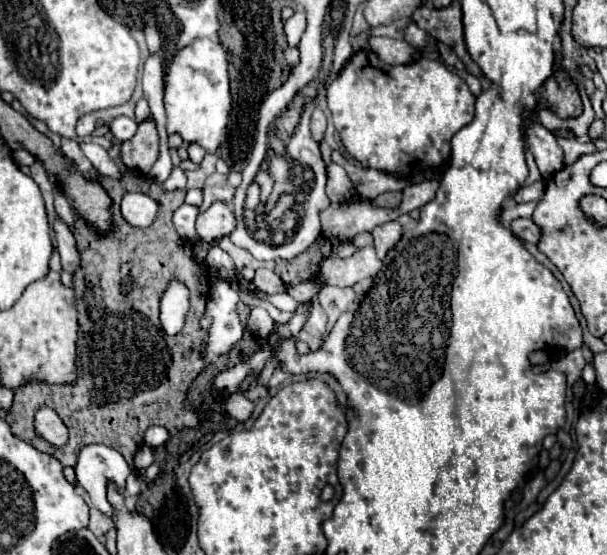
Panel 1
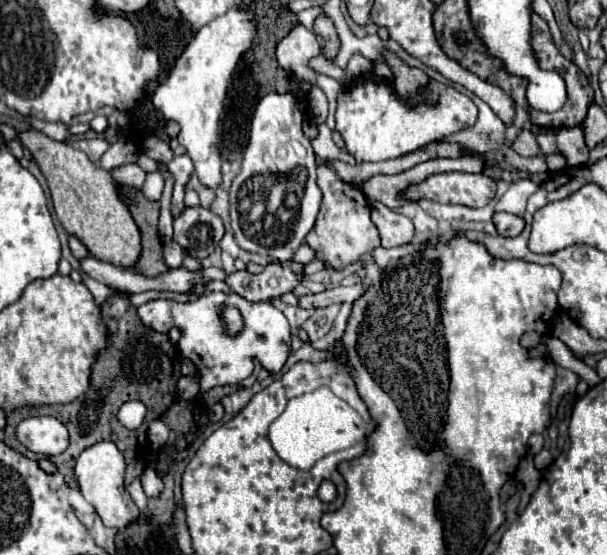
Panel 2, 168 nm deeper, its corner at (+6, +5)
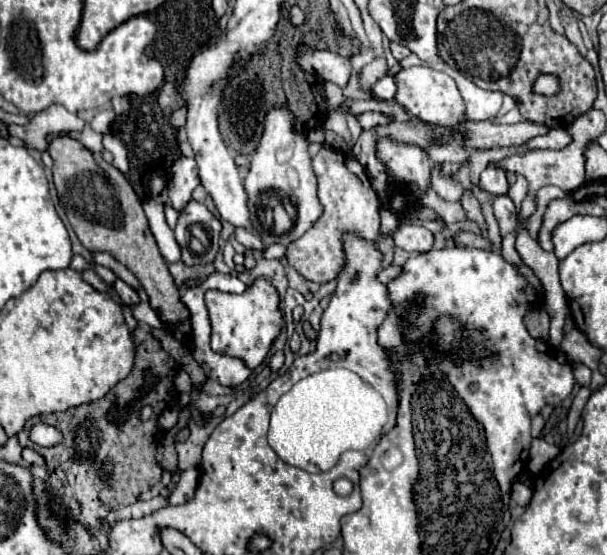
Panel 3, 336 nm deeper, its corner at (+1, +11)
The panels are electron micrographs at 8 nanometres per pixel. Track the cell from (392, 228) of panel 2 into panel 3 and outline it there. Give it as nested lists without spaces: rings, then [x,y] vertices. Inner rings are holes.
[[[403,225],[395,233],[395,245],[409,253],[427,253],[433,249],[433,233],[421,225]]]

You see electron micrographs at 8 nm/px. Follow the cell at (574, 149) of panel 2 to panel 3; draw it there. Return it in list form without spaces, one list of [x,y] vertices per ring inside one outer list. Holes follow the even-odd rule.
[[[551,129],[543,137],[535,137],[527,143],[527,149],[563,149],[571,143],[571,137],[567,137],[565,129]]]

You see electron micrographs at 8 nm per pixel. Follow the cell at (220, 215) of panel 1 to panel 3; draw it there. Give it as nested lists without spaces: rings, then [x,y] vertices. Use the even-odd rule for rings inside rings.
[[[189,201],[179,215],[175,239],[185,265],[207,265],[219,251],[221,221],[197,201]]]

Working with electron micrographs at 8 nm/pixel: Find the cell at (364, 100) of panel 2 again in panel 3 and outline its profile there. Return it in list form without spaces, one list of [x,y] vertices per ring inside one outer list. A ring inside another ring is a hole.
[[[363,113],[357,117],[357,121],[363,129],[371,129],[375,125],[383,125],[383,121],[387,121],[387,117],[383,117],[381,113]]]

